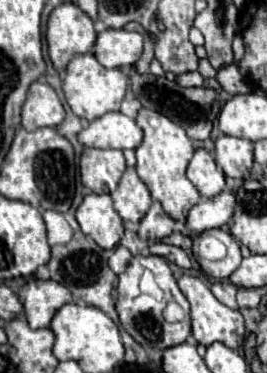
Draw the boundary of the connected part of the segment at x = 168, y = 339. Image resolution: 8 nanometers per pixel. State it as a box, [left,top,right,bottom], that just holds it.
[116,256,190,350]

